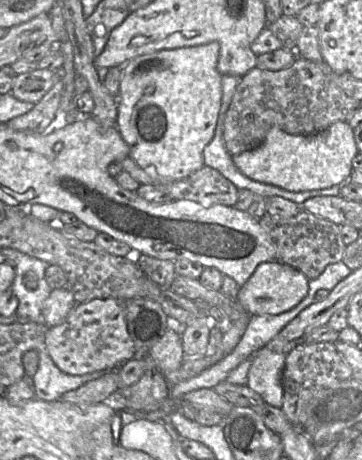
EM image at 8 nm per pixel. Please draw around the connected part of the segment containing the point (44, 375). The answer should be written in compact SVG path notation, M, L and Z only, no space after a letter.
M45 343L36 350L39 354L39 366L32 376L35 398L55 401L68 391L75 390L85 383L96 380L111 370L99 370L83 375L70 375L62 372L50 358Z

